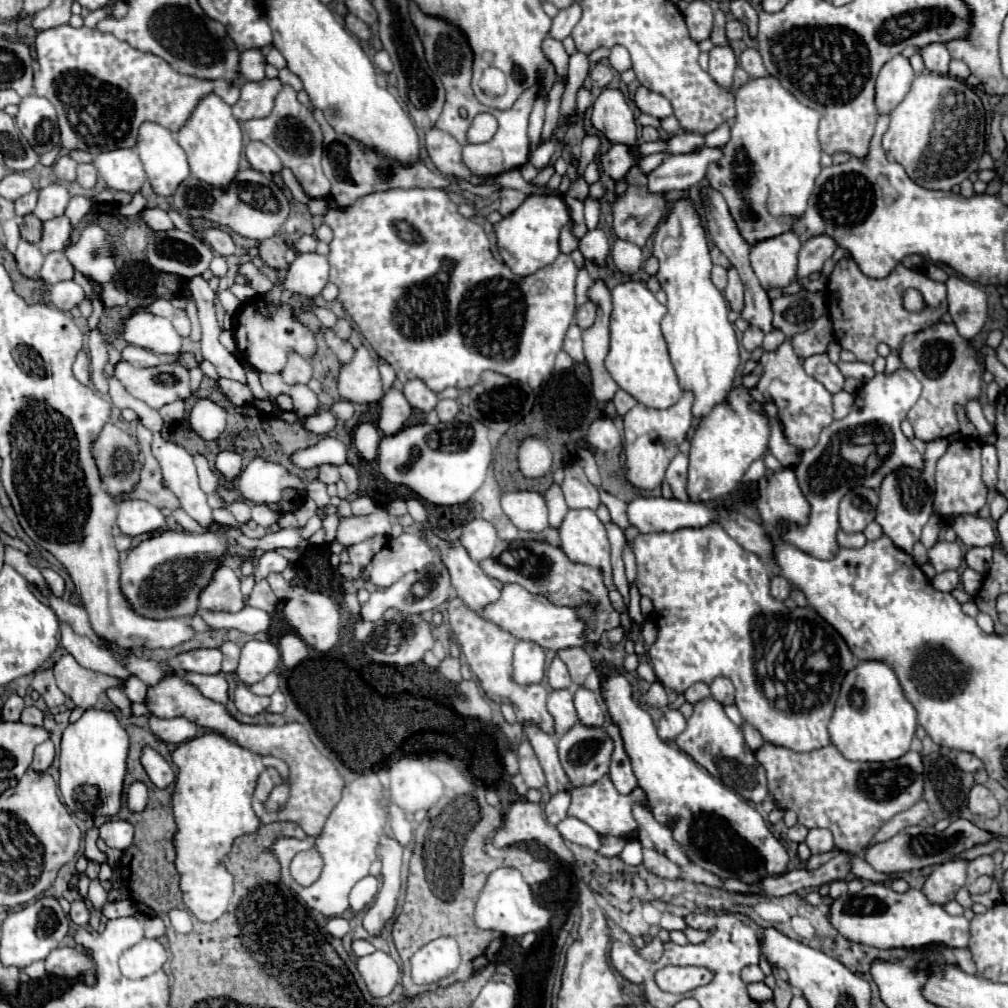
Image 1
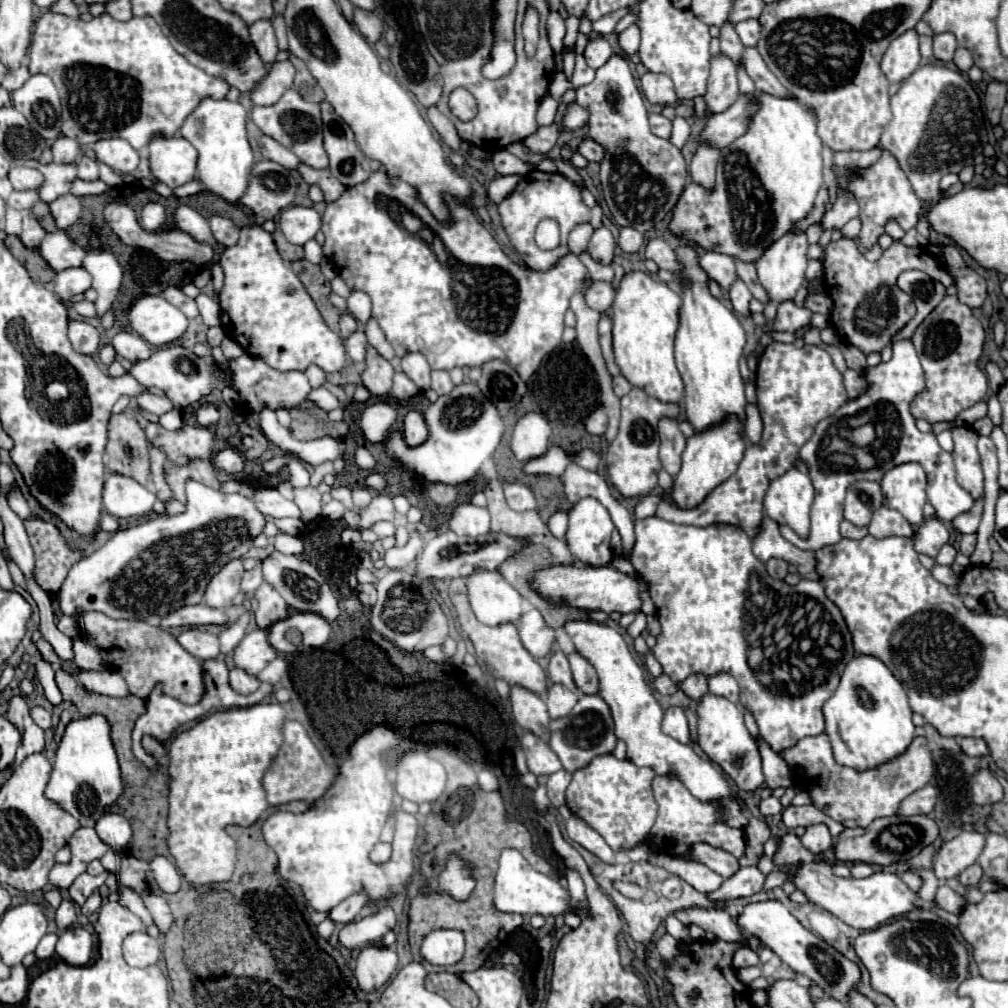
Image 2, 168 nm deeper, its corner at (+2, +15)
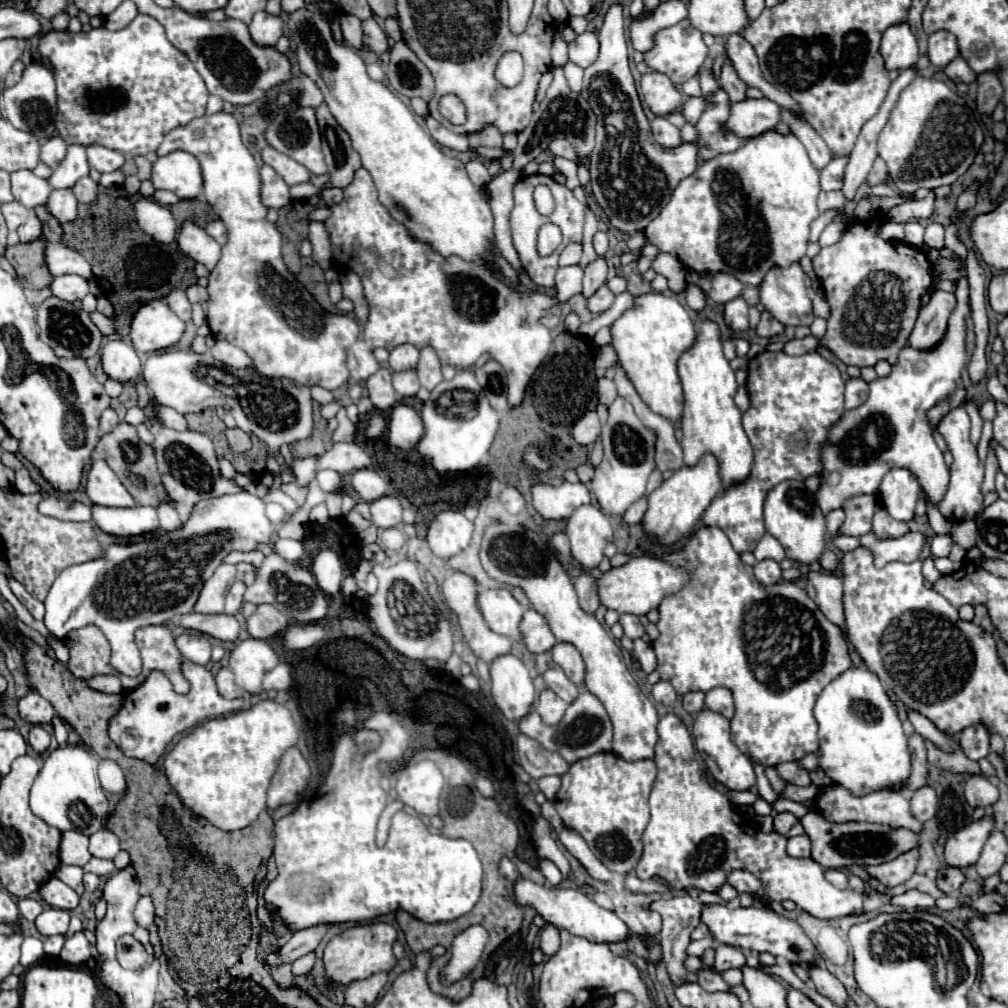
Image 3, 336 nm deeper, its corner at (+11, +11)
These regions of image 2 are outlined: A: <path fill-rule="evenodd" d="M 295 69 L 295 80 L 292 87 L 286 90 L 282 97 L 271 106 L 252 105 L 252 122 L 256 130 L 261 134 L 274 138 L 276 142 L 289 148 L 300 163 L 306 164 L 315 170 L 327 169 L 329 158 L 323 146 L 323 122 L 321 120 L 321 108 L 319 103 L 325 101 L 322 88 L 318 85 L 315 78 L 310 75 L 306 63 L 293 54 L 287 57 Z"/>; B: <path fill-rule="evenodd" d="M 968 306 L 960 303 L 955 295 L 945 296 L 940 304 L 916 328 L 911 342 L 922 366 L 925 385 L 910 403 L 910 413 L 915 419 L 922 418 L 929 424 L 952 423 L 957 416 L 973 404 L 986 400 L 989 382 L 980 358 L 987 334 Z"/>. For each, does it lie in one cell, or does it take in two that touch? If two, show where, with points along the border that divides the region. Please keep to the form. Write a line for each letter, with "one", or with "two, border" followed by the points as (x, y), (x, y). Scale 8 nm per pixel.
A: two, border (291, 87), (305, 99), (318, 103)
B: one

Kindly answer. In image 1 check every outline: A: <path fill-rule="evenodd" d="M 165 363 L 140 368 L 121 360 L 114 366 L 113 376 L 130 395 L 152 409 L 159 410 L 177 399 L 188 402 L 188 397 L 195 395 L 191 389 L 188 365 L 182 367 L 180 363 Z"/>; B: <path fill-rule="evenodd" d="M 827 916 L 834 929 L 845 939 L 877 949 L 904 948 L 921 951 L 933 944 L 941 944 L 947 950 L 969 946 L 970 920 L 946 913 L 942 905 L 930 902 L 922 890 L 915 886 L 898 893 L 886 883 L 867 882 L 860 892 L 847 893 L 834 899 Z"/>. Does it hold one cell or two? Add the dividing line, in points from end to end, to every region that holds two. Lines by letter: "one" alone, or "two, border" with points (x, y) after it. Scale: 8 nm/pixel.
A: one
B: one

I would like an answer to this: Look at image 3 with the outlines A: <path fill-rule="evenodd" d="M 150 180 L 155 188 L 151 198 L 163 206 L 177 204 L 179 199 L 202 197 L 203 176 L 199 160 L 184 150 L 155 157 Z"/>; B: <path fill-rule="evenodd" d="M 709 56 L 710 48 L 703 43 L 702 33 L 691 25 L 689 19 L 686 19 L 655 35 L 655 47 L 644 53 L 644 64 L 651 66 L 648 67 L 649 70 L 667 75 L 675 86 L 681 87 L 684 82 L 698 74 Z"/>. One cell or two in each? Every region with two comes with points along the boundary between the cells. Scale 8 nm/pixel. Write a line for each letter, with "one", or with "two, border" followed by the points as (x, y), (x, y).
A: two, border (155, 189), (160, 188), (173, 191), (180, 198)
B: one

